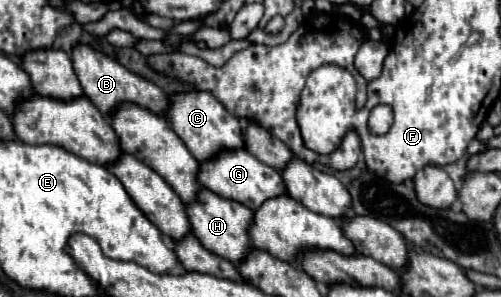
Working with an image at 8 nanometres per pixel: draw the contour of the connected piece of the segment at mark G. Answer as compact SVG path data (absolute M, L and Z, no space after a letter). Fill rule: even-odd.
M222 149L222 153L216 153L210 161L202 161L200 169L198 169L198 181L206 189L210 189L226 199L234 199L234 201L250 207L252 211L258 209L258 205L262 205L262 201L266 201L270 197L278 197L286 191L280 171L264 165L254 155L250 155L246 149Z

